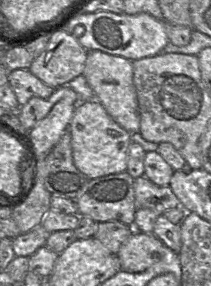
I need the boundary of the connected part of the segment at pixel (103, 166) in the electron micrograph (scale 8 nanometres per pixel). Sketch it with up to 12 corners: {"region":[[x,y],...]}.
{"region":[[98,100],[76,105],[73,163],[88,179],[126,171],[131,134]]}

